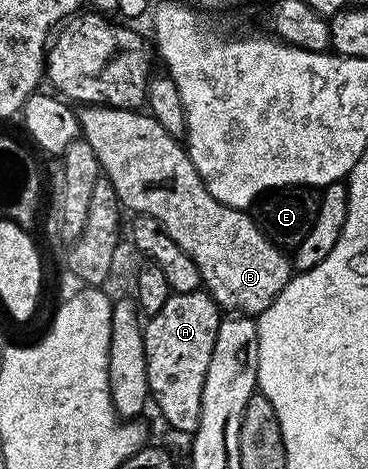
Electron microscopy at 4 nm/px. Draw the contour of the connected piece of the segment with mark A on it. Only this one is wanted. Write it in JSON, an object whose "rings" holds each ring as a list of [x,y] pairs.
{"rings":[[[202,289],[169,296],[159,313],[148,316],[144,324],[147,381],[152,402],[161,415],[177,431],[192,431],[199,425],[199,409],[203,405],[203,381],[207,381],[207,365],[215,349],[215,337],[223,312],[217,302]]]}

